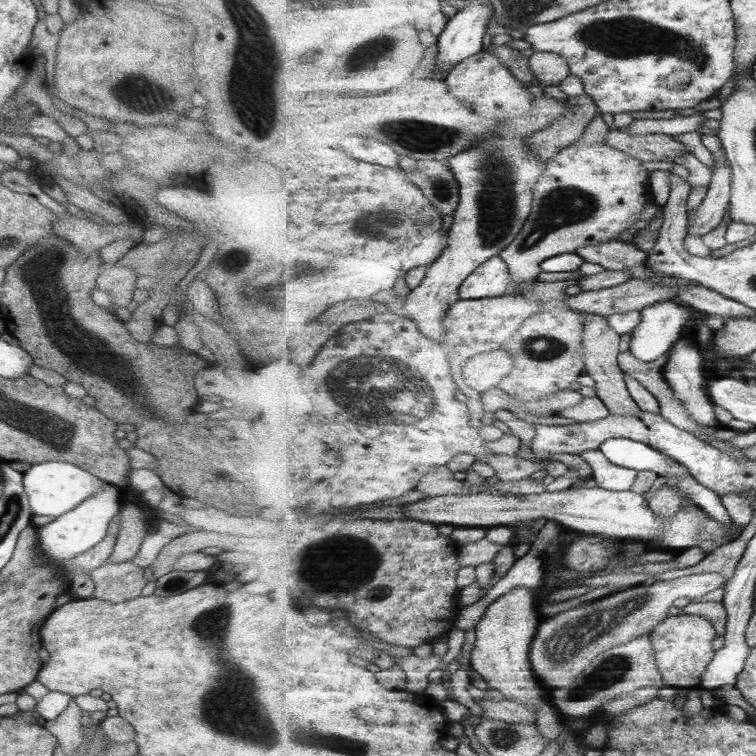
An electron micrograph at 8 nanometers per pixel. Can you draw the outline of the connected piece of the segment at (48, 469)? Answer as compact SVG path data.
M52 460L33 464L23 472L22 486L28 495L33 515L60 516L77 507L85 498L97 493L104 485L102 478L92 474L89 470L72 462Z

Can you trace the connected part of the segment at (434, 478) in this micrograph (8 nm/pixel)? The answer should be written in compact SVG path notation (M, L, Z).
M444 466L428 472L421 480L419 488L435 496L448 496L472 493L469 492L469 486L471 485L468 481L457 480L454 472Z

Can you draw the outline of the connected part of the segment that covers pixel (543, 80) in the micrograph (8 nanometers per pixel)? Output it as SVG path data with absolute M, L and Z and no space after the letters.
M534 52L531 56L531 67L540 84L544 86L561 86L573 74L570 63L556 53Z

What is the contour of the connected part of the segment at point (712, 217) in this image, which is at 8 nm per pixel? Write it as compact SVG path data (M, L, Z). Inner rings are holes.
M706 134L704 144L715 154L716 166L714 178L710 184L710 189L706 198L698 207L697 217L691 221L689 234L706 236L716 230L728 212L728 208L733 204L733 186L735 172L727 149L719 135ZM723 154L727 154L727 158Z

